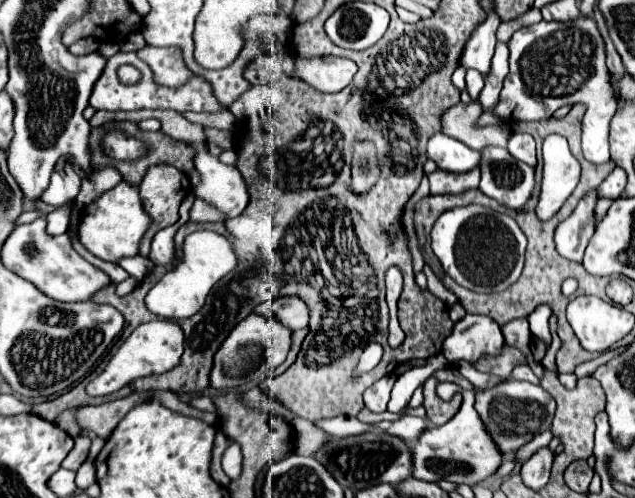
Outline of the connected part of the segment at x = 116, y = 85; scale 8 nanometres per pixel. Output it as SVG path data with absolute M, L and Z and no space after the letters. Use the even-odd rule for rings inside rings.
M119 51L117 55L113 55L109 61L107 61L107 67L103 71L103 75L99 77L99 81L95 83L93 87L93 93L91 93L91 99L89 99L89 105L95 107L97 111L99 109L105 109L105 111L133 111L133 109L173 109L173 111L179 111L179 113L185 113L185 111L219 111L221 105L219 101L215 99L213 91L211 91L211 85L195 75L195 79L191 79L187 85L183 85L181 89L167 89L167 87L161 87L153 81L153 73L151 69L135 55L135 53L123 53ZM121 65L133 65L135 69L141 71L141 81L135 83L135 85L125 85L119 81L117 77L117 69Z

